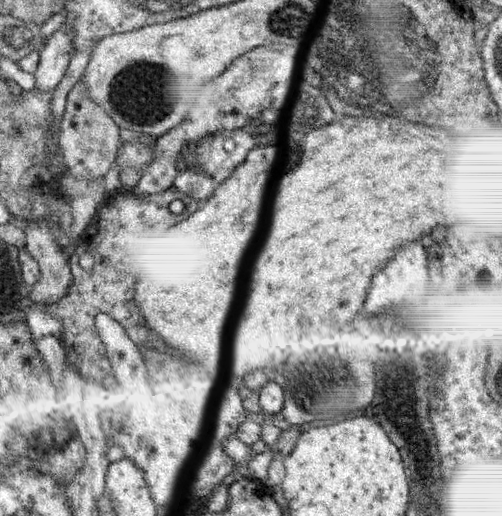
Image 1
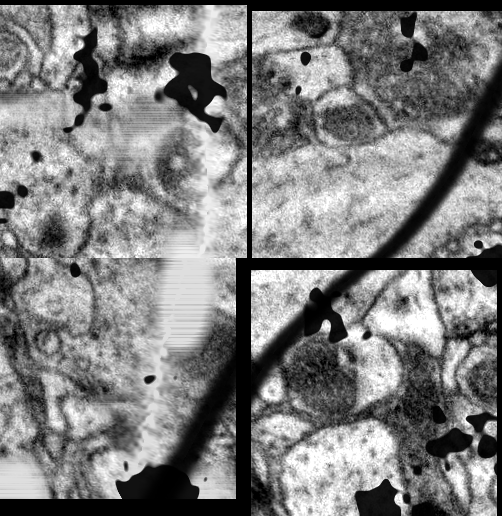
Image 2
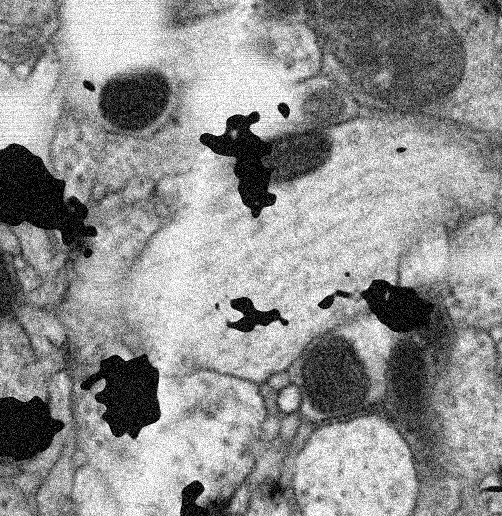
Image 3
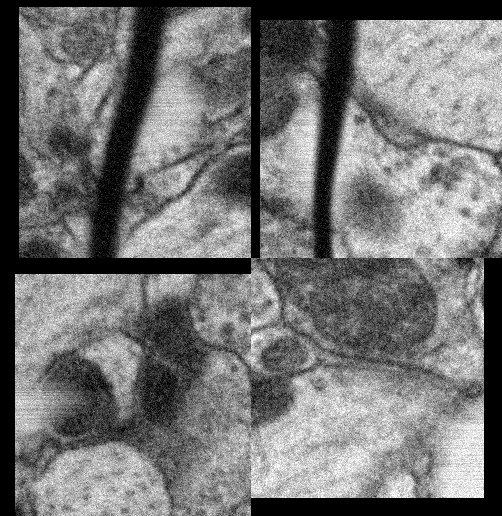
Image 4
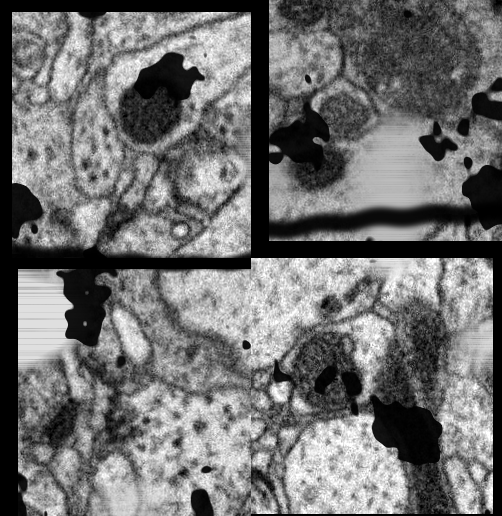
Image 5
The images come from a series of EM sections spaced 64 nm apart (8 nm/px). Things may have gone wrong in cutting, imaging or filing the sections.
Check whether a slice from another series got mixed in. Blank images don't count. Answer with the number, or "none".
none

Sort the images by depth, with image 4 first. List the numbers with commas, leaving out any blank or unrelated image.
4, 3, 1, 5, 2

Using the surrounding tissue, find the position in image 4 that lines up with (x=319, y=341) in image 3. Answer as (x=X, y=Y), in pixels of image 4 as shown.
(x=63, y=364)

